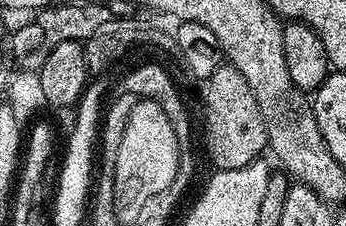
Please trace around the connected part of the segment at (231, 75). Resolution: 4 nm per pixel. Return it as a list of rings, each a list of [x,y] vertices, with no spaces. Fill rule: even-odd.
[[[230,65],[218,67],[205,81],[203,91],[203,111],[207,114],[205,133],[212,140],[212,151],[223,167],[241,169],[242,163],[253,163],[260,158],[262,151],[268,150],[265,117],[253,97],[253,89],[237,69]]]

